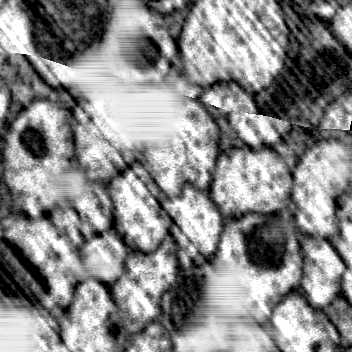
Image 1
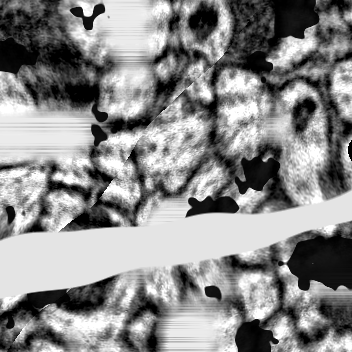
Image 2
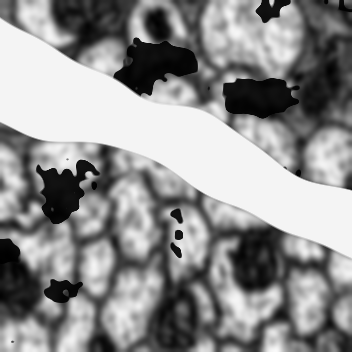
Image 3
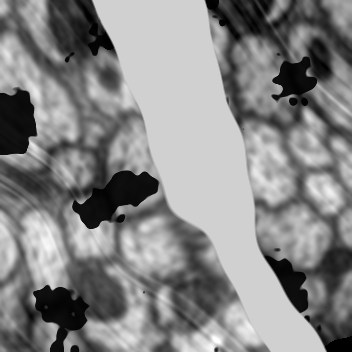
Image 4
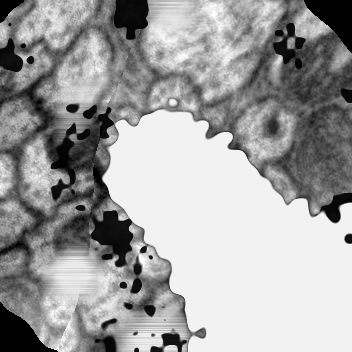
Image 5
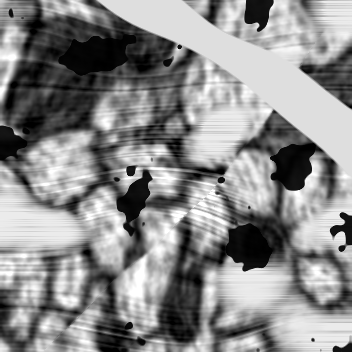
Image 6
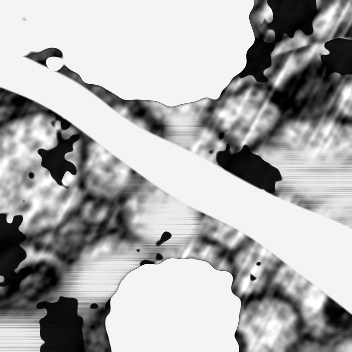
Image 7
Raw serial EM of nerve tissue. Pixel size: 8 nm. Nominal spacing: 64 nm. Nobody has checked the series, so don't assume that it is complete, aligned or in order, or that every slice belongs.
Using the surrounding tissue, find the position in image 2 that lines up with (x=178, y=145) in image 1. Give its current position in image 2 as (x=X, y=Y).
(x=176, y=146)

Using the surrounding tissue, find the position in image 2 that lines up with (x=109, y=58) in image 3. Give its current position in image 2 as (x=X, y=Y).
(x=230, y=83)

